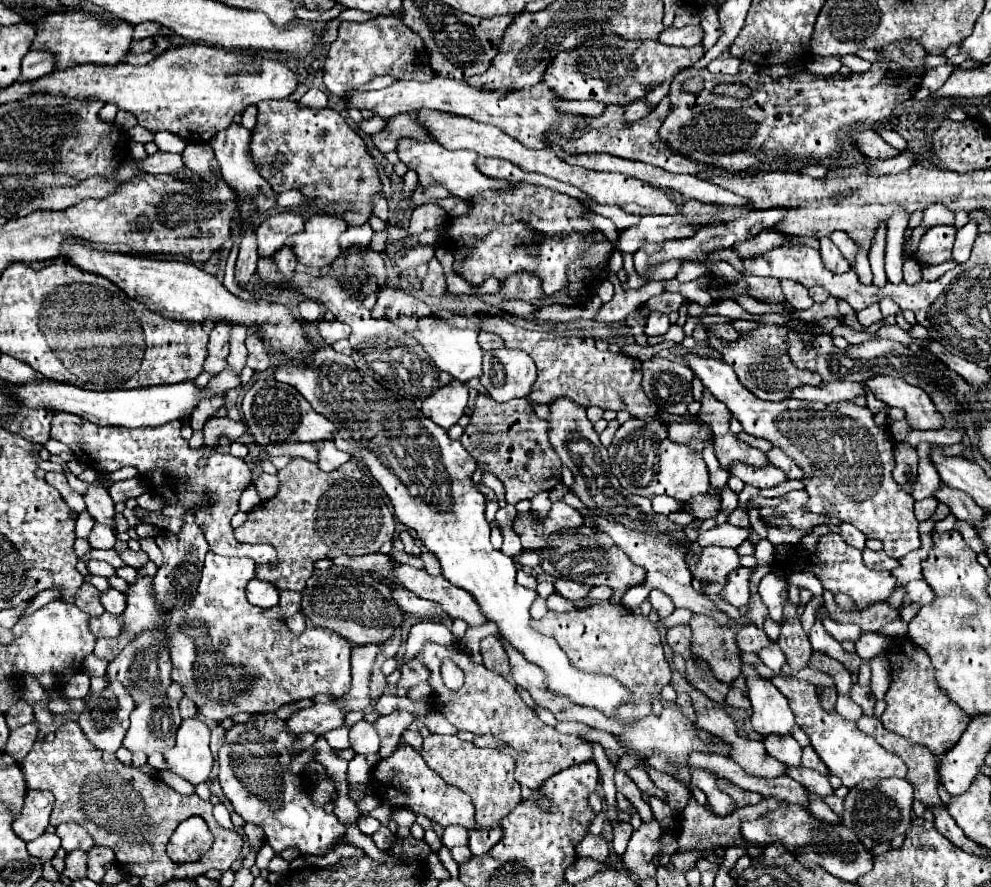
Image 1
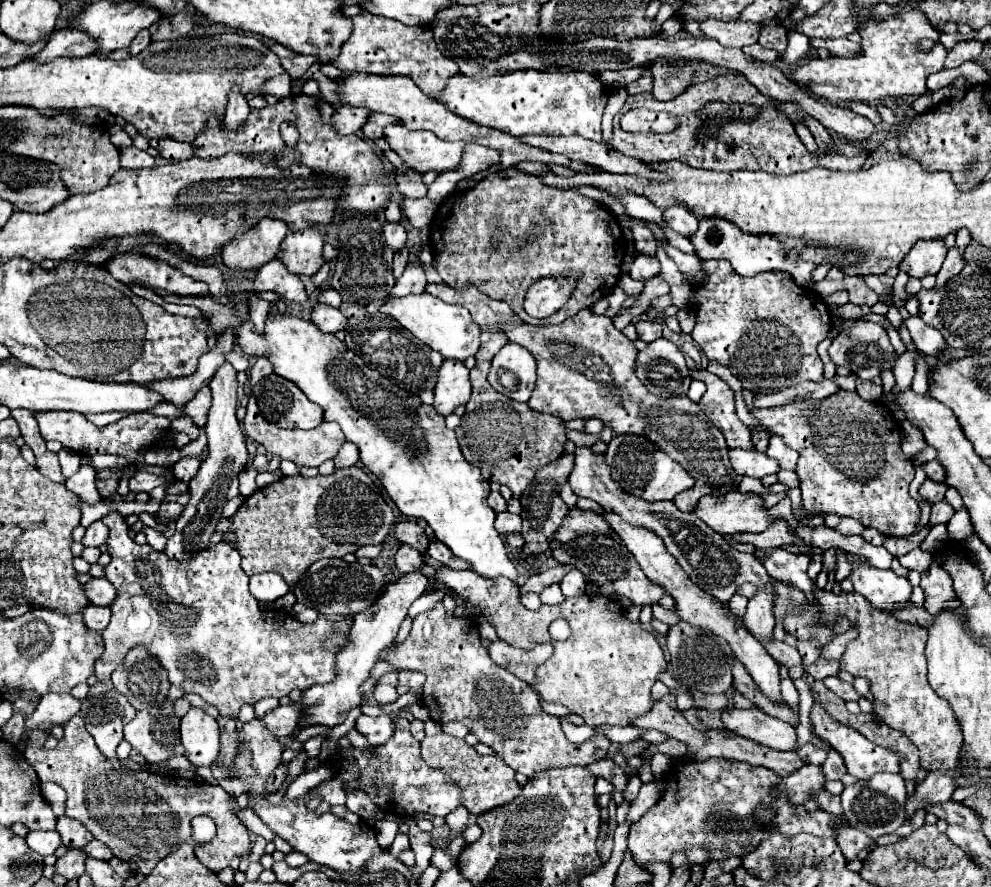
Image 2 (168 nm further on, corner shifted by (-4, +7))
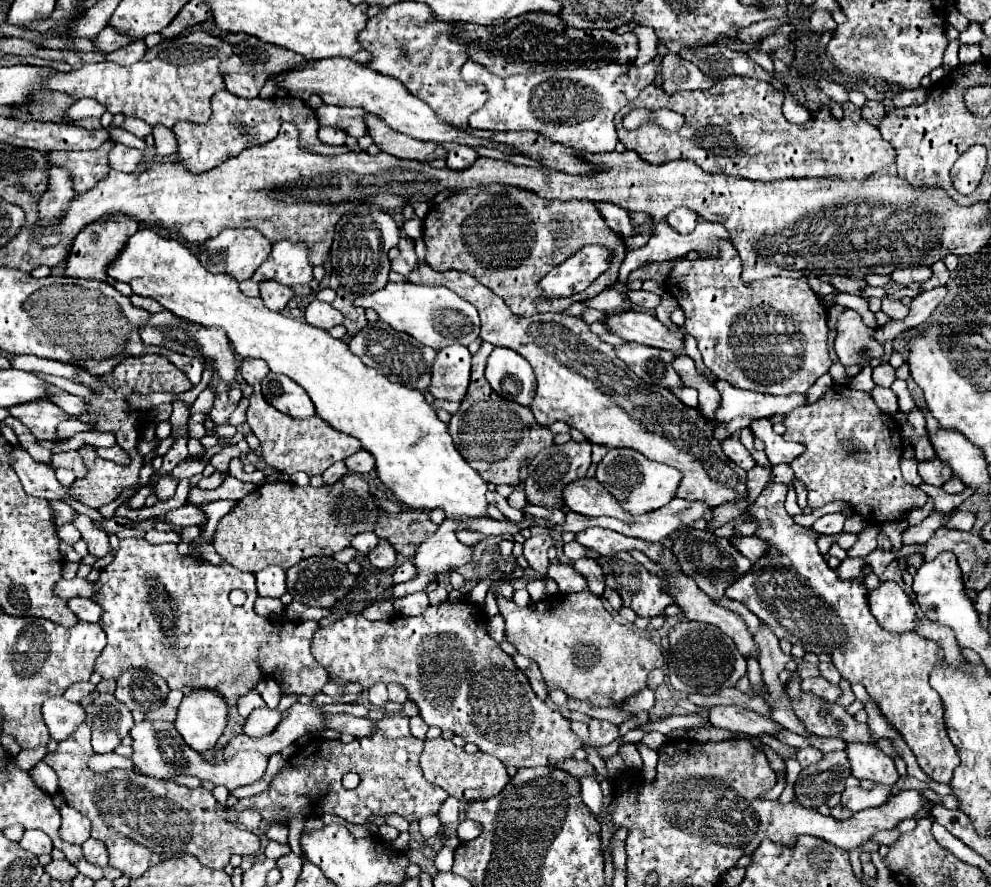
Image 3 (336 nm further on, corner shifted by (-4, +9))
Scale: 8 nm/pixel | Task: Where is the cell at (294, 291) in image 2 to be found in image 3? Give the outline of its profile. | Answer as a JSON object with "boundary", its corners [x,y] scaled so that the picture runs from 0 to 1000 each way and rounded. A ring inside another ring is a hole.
{"boundary":[[[262,317],[262,335],[274,351],[285,351],[297,333],[297,326],[291,326],[289,321],[283,321],[279,317]]]}

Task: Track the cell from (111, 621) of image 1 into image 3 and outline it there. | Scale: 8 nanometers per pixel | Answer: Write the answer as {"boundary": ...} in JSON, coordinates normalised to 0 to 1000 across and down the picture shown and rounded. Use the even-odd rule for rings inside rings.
{"boundary":[[[75,673],[69,678],[69,684],[75,689],[75,693],[81,700],[89,700],[89,702],[99,702],[103,696],[103,687],[101,682],[97,682],[93,675],[85,675],[85,673]]]}

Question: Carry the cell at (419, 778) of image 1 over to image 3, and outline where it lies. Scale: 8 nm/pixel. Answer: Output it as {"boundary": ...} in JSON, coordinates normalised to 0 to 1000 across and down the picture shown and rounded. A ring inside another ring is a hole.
{"boundary":[[[387,806],[375,831],[357,833],[351,840],[347,840],[343,833],[331,835],[325,831],[315,831],[309,840],[301,842],[297,847],[297,851],[289,858],[287,867],[276,876],[272,892],[244,901],[236,912],[238,914],[244,914],[244,912],[264,914],[264,923],[268,923],[268,926],[274,926],[283,912],[289,912],[291,921],[295,921],[299,914],[307,912],[307,917],[317,917],[317,921],[323,921],[325,917],[337,917],[353,928],[369,928],[375,919],[402,917],[410,926],[416,928],[430,919],[440,919],[452,899],[452,894],[448,890],[444,890],[442,885],[436,885],[428,878],[423,859],[427,843],[428,834],[416,831],[416,826],[412,822],[412,808],[408,808],[408,806]],[[353,869],[363,874],[363,885],[357,892],[351,892],[345,887],[345,874],[349,874]]]}

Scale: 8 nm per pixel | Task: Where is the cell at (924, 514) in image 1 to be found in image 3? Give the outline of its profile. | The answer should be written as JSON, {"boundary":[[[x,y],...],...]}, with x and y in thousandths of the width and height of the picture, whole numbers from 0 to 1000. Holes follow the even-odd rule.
{"boundary":[[[942,517],[942,520],[926,522],[926,536],[930,538],[932,545],[936,545],[940,549],[951,549],[961,538],[961,531],[957,529],[957,524]]]}

